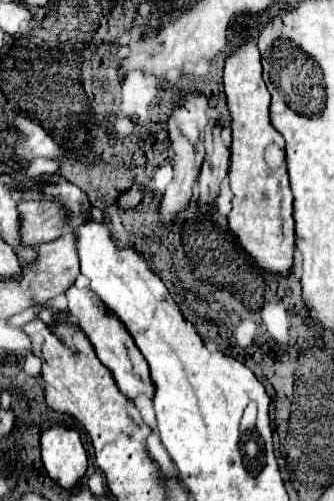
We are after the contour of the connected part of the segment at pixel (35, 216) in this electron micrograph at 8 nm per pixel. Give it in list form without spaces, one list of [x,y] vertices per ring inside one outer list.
[[[23,200],[17,204],[23,244],[39,246],[57,240],[63,230],[63,208],[55,200]]]

